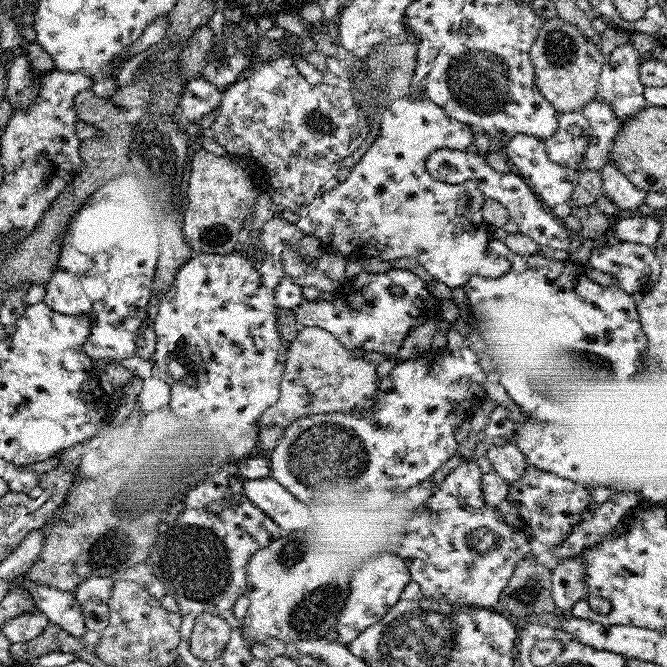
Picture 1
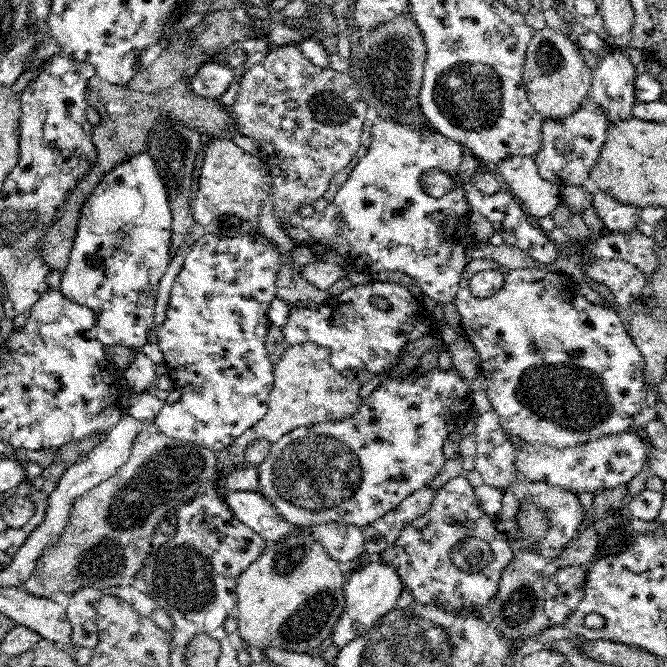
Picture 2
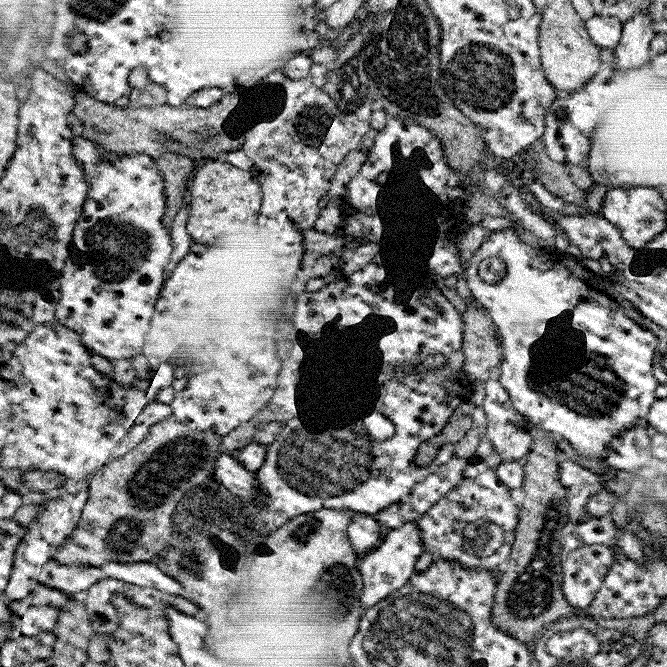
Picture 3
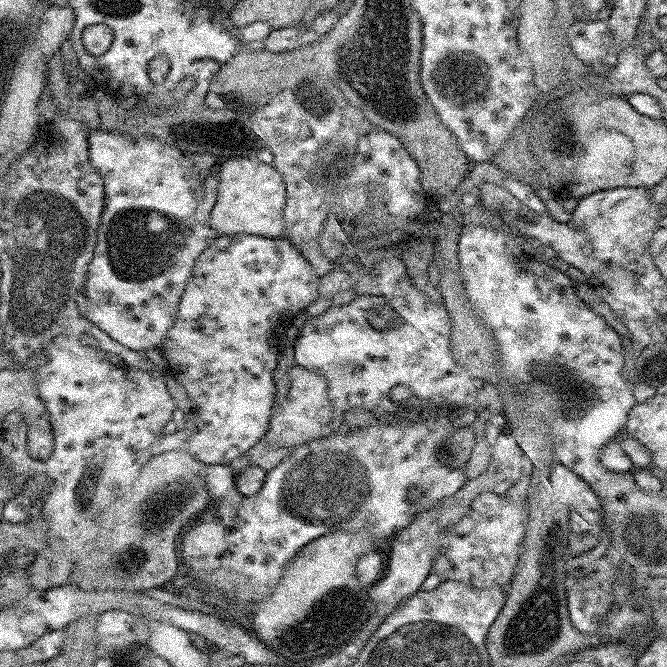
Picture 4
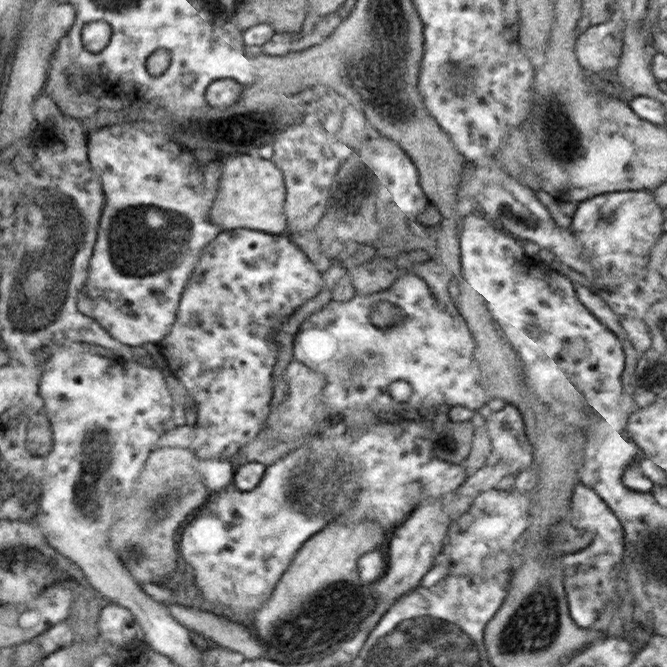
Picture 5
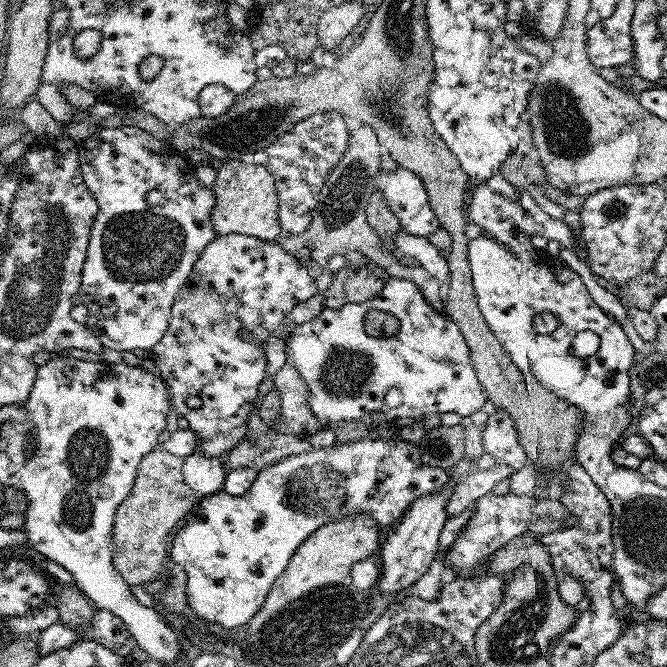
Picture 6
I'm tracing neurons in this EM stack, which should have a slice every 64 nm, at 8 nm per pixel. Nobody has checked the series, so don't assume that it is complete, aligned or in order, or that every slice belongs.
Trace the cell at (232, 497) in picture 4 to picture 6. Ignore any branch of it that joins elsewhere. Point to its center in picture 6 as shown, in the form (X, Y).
(206, 474)

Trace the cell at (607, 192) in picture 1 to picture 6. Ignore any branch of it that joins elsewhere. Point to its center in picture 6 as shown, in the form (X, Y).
(626, 228)

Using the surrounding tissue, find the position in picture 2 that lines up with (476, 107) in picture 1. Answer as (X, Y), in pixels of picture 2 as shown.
(465, 121)

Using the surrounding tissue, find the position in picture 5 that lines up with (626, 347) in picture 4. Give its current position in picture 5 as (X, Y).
(627, 351)

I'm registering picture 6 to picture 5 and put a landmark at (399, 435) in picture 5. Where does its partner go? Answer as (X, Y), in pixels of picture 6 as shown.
(390, 441)

